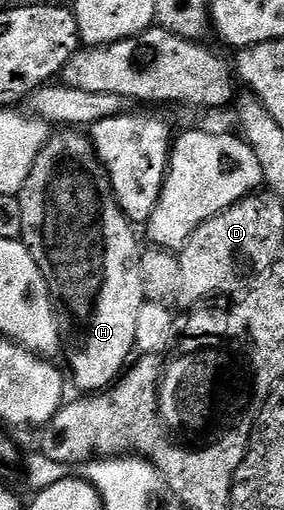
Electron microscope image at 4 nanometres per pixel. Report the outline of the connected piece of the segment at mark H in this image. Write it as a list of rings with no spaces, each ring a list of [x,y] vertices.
[[[75,127],[52,132],[17,196],[23,228],[21,240],[45,275],[66,324],[67,321],[71,324],[71,334],[65,337],[66,368],[69,373],[71,368],[84,394],[98,394],[115,384],[132,360],[131,353],[136,352],[137,315],[145,300],[139,266],[141,244],[135,238],[136,226],[121,211],[111,180],[107,178],[107,167],[100,163],[90,136]]]

